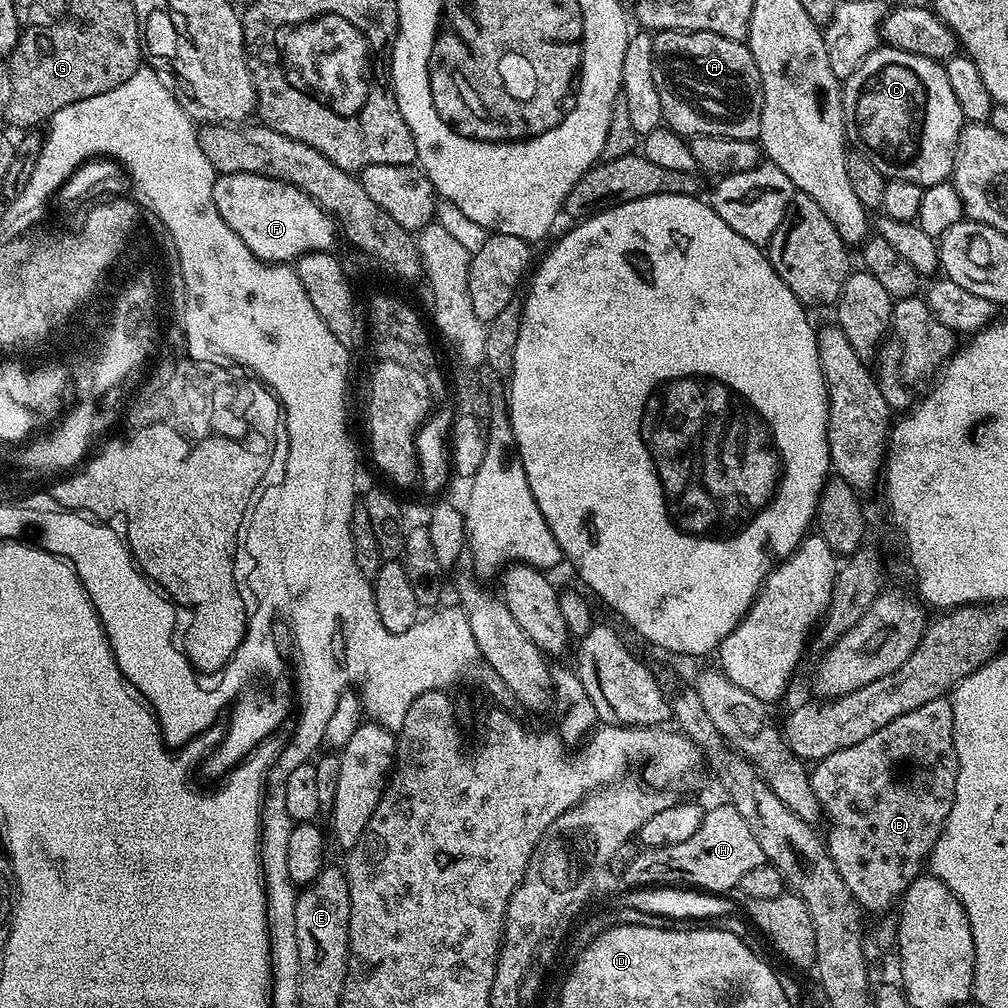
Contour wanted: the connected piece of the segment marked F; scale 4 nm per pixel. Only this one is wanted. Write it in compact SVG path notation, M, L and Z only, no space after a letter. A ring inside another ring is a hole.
M226 173L214 182L214 206L259 260L273 264L295 262L308 252L332 252L338 224L303 189L258 173Z

